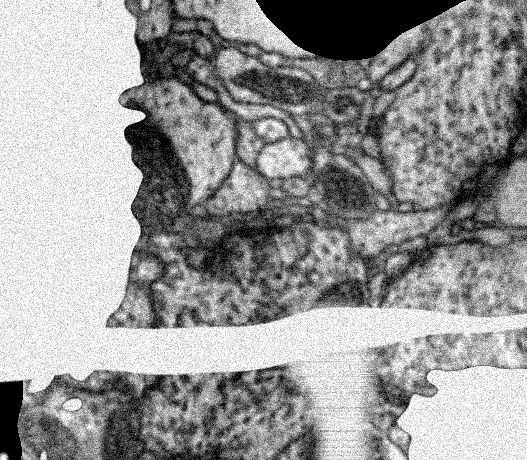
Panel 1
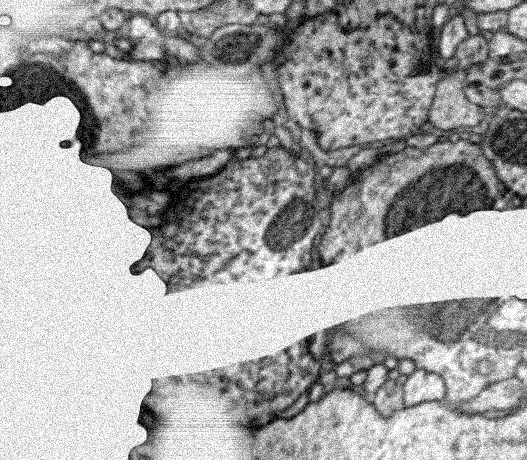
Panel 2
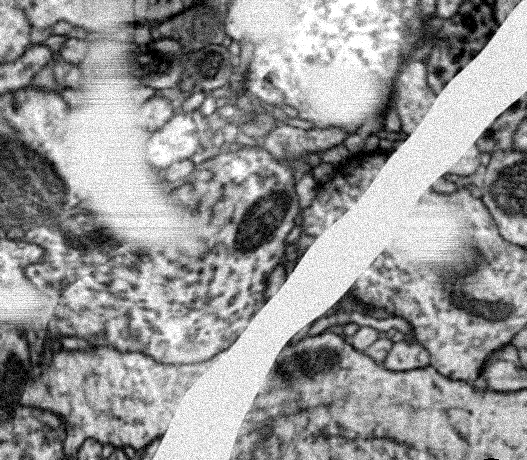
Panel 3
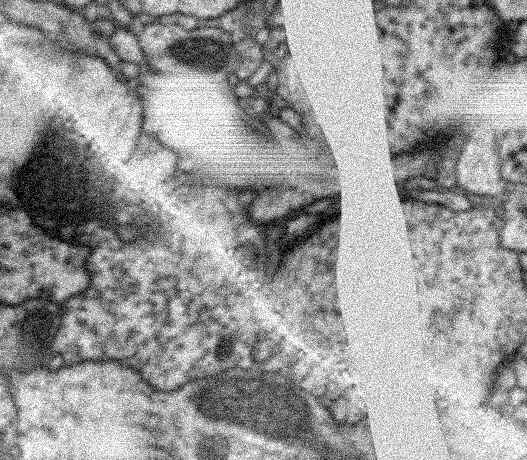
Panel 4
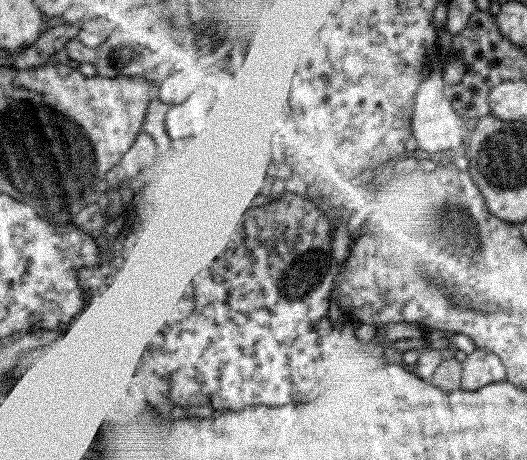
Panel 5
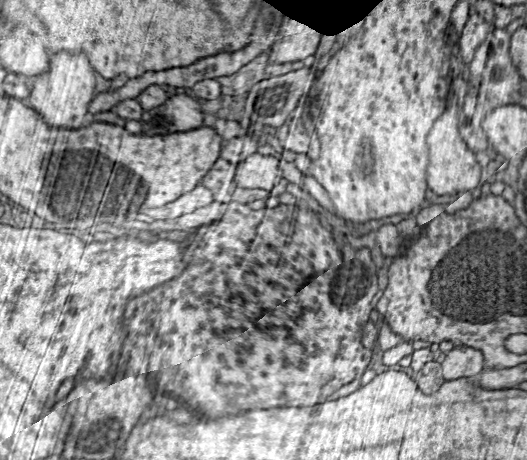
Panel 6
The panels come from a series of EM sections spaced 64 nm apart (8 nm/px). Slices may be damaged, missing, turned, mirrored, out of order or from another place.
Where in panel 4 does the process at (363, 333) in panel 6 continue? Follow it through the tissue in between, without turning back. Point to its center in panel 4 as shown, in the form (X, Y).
(263, 350)

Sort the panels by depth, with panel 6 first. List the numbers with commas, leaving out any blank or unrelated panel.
6, 2, 5, 3, 1, 4

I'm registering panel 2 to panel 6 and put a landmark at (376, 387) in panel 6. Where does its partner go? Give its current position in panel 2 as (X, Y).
(323, 411)

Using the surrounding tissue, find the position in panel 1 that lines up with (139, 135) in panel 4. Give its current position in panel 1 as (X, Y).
(230, 154)

